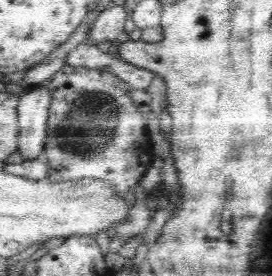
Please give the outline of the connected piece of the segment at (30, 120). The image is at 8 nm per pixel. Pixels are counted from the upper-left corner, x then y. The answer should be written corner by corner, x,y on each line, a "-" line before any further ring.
41,84
25,89
18,103
18,151
24,159
37,157
44,151
48,134
48,115
52,102
50,88

